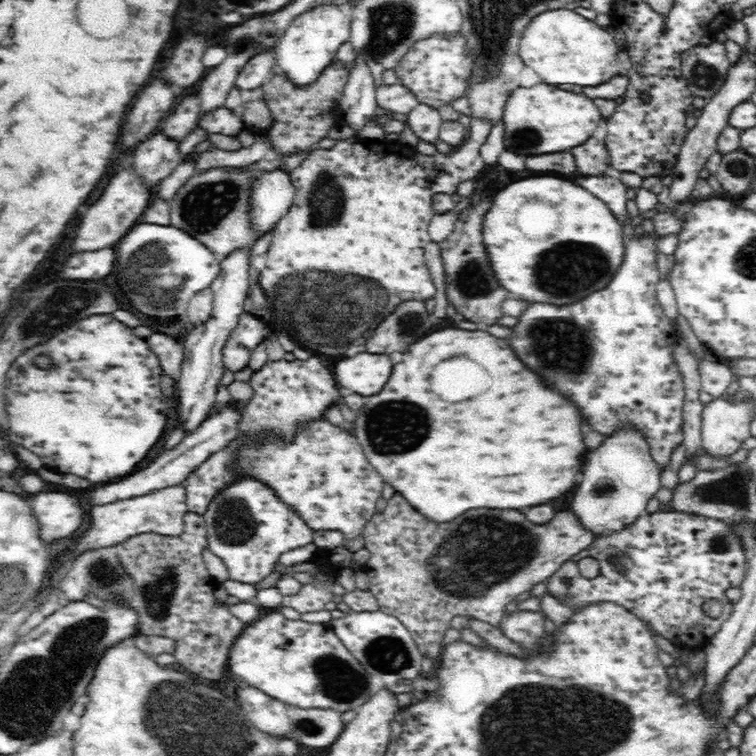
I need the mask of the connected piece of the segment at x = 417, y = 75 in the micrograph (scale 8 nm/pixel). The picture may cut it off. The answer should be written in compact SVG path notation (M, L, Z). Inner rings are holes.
M432 36L424 42L418 42L403 58L396 75L403 86L410 89L422 104L436 109L451 104L457 97L462 97L468 88L468 78L472 72L472 57L463 36Z

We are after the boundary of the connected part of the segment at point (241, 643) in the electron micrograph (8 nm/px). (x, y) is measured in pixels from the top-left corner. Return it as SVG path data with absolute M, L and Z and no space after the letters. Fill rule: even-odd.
M278 609L250 622L229 652L228 672L300 708L330 708L340 713L356 710L371 697L367 670L338 638L330 624L288 620Z

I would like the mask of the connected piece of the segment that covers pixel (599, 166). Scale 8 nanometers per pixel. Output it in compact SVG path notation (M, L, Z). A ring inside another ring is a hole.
M588 138L582 146L570 148L570 152L576 156L578 162L578 170L582 174L590 174L590 176L598 176L602 172L606 172L610 168L610 154L604 142L596 140L596 138Z

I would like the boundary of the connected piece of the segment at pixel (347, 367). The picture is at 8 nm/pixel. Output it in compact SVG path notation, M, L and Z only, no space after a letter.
M356 354L354 358L340 360L336 364L336 380L346 386L348 392L372 396L382 390L392 374L392 362L384 354Z

